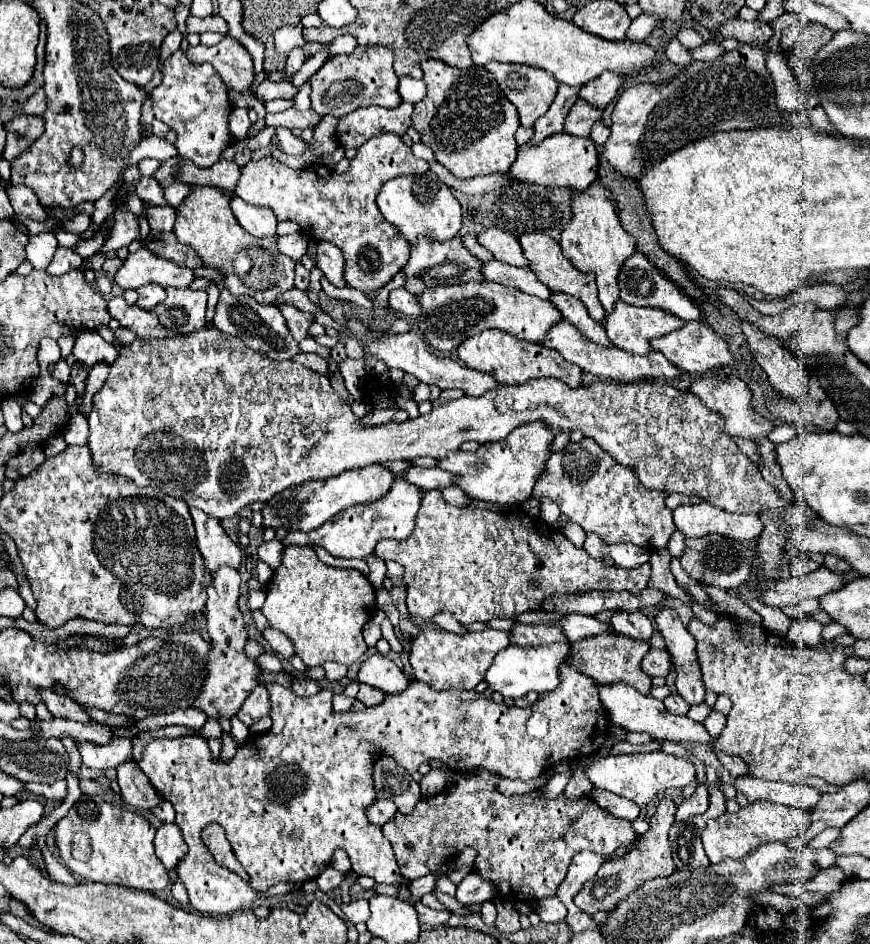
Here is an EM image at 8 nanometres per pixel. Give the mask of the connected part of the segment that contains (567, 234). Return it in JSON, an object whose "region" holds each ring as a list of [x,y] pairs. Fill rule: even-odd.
{"region":[[[593,182],[587,190],[573,190],[573,218],[567,222],[561,232],[561,248],[563,254],[571,260],[571,264],[581,272],[593,272],[599,288],[599,300],[607,312],[613,310],[613,304],[619,298],[617,274],[625,258],[635,252],[633,236],[625,232],[621,220],[617,218],[617,210],[613,210],[613,194],[601,186],[601,182]]]}

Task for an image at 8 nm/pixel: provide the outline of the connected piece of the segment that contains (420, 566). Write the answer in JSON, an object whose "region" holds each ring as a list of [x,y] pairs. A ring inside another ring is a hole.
{"region":[[[425,494],[423,496],[423,502],[421,502],[421,508],[417,512],[417,524],[415,524],[415,530],[411,532],[409,538],[405,540],[381,540],[377,542],[375,546],[375,554],[383,560],[393,560],[397,564],[403,566],[403,582],[407,586],[407,614],[413,616],[413,618],[421,618],[423,622],[431,624],[433,618],[441,612],[449,612],[457,618],[457,622],[461,622],[463,626],[469,626],[473,622],[489,622],[491,618],[517,618],[525,612],[537,612],[541,610],[541,602],[545,602],[545,598],[553,598],[553,594],[585,594],[587,590],[611,590],[611,592],[631,592],[631,594],[637,594],[637,590],[645,590],[647,582],[649,582],[649,576],[651,576],[651,566],[649,562],[639,566],[639,568],[617,568],[617,566],[603,566],[601,560],[595,560],[591,556],[587,556],[587,552],[583,548],[577,548],[571,540],[567,540],[559,530],[555,530],[553,526],[545,524],[543,520],[537,520],[533,516],[529,516],[527,512],[523,510],[511,510],[509,512],[493,512],[493,510],[487,510],[487,508],[455,508],[451,504],[445,502],[443,494]],[[437,510],[437,514],[433,514],[431,518],[427,518],[429,512]]]}

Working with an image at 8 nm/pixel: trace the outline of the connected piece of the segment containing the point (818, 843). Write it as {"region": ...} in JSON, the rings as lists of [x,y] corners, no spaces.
{"region":[[[835,828],[823,830],[821,834],[817,834],[817,836],[809,842],[809,846],[811,846],[811,848],[827,848],[835,838],[839,838],[839,830],[835,830]]]}

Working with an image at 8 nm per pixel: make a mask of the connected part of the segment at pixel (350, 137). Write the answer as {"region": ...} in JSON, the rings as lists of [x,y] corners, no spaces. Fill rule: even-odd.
{"region":[[[403,102],[393,110],[385,110],[379,106],[369,106],[355,110],[353,114],[341,116],[339,124],[335,128],[335,142],[343,150],[357,150],[365,140],[373,138],[375,134],[393,132],[397,136],[403,136],[407,128],[411,126],[411,112],[413,104]]]}

